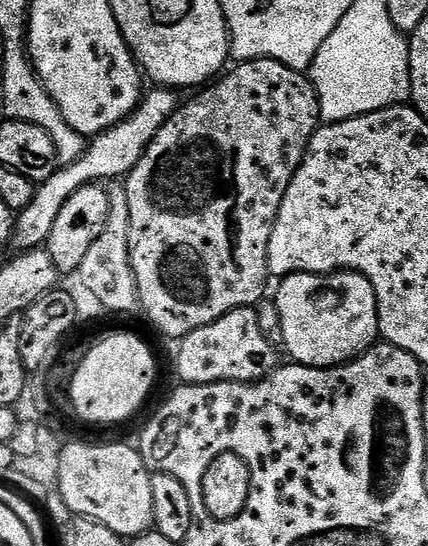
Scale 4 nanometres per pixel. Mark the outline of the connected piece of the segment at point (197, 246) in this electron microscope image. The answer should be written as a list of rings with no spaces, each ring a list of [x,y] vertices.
[[[269,59],[246,60],[238,63],[236,67],[234,72],[226,71],[216,82],[202,87],[194,95],[198,95],[194,100],[189,100],[186,104],[184,101],[177,107],[171,118],[167,118],[159,134],[155,134],[143,158],[139,158],[137,165],[123,180],[129,211],[129,257],[137,283],[139,308],[142,313],[145,311],[146,318],[165,336],[174,338],[186,336],[191,334],[191,330],[199,330],[199,326],[207,326],[223,318],[223,314],[231,310],[253,308],[262,299],[261,291],[265,288],[265,279],[270,279],[271,276],[269,270],[271,230],[275,226],[283,194],[287,194],[287,186],[291,186],[291,178],[303,162],[305,152],[309,149],[309,140],[317,133],[321,120],[313,82],[305,72],[296,72],[278,61]]]

